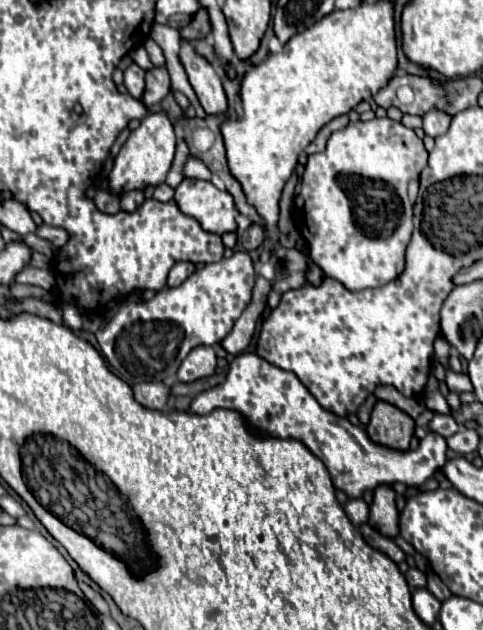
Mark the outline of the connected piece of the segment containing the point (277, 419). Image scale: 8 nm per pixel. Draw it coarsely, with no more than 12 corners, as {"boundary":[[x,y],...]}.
{"boundary":[[239,354],[189,412],[229,408],[301,440],[333,486],[419,486],[447,460],[427,432],[417,450],[371,442],[325,410],[293,372]]}

